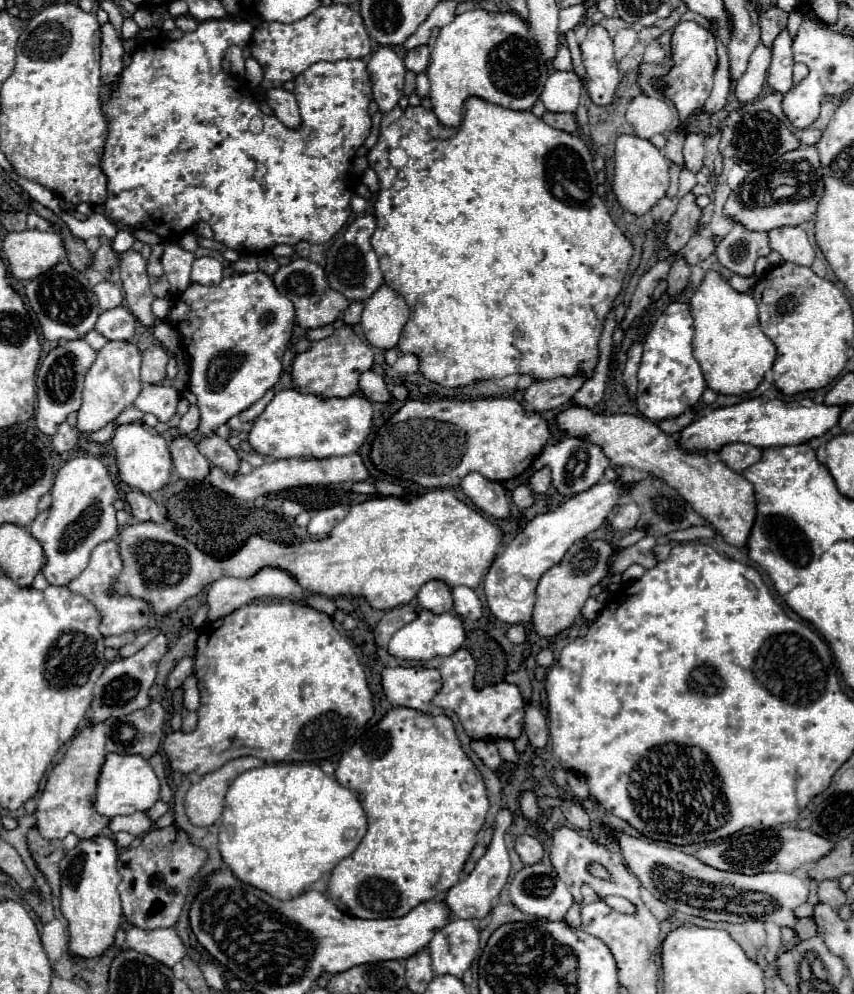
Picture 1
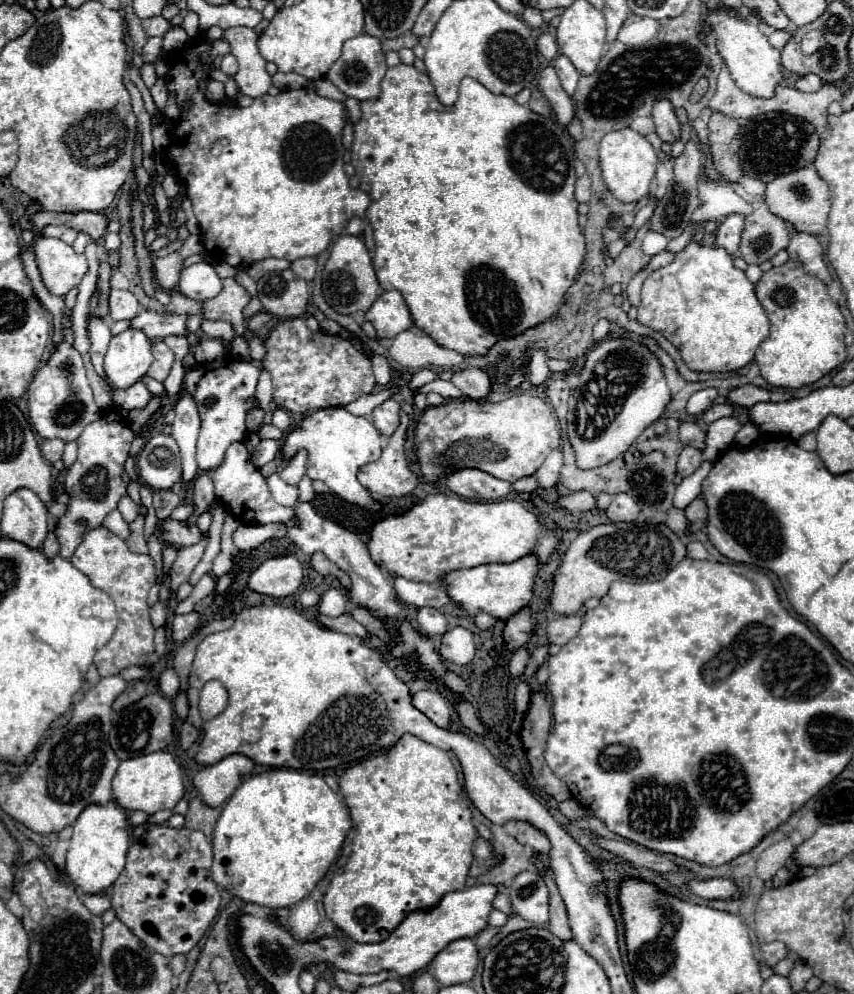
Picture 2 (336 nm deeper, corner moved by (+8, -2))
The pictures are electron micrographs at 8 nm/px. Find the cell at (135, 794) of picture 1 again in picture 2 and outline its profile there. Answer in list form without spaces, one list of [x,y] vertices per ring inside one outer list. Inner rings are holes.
[[[164,750],[122,760],[112,780],[112,798],[124,810],[142,810],[146,814],[154,814],[166,808],[172,810],[182,796],[184,796],[182,770],[174,762],[172,754]]]

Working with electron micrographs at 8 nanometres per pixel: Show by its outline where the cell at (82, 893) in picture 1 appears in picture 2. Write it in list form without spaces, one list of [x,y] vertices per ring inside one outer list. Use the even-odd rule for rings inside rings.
[[[108,802],[106,806],[86,806],[74,822],[74,834],[70,838],[70,848],[64,866],[66,880],[82,894],[104,894],[116,882],[118,874],[122,874],[128,848],[130,834],[126,810],[118,808],[114,802]]]

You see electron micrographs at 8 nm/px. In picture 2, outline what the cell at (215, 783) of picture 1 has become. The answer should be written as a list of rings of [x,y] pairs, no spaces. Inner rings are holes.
[[[232,754],[218,764],[198,770],[194,776],[194,786],[198,788],[202,802],[210,808],[220,808],[246,774],[250,774],[254,762],[242,754]]]

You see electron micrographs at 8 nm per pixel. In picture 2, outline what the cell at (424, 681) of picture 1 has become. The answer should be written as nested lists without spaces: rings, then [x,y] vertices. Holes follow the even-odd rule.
[[[420,690],[420,692],[416,692],[412,696],[412,704],[422,714],[426,714],[436,726],[448,728],[450,714],[452,714],[452,704],[438,690]]]

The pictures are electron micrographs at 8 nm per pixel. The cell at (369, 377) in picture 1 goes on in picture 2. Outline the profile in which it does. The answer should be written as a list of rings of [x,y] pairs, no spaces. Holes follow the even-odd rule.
[[[392,398],[382,402],[380,406],[376,406],[372,410],[372,422],[374,422],[374,426],[378,428],[380,434],[390,436],[396,430],[398,422],[400,422],[398,412],[400,412],[400,404],[396,400],[392,400]]]

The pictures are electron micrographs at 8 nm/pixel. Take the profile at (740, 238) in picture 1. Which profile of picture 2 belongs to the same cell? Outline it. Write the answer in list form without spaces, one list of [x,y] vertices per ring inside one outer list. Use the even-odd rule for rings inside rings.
[[[760,204],[744,218],[744,232],[740,242],[740,256],[748,264],[762,264],[772,260],[790,242],[786,222],[774,216],[766,204]]]

